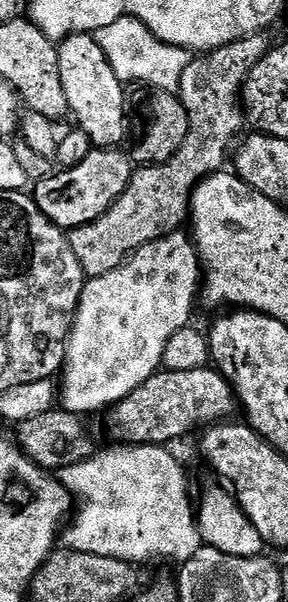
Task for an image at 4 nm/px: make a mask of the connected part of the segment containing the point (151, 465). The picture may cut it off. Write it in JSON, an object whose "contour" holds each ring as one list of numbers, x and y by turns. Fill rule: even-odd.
{"contour":[[145,443,122,445,118,449,118,451,99,450,86,461,64,467,58,472,61,485,71,491,79,502,80,499,84,502,81,507,79,504,71,520,72,528,70,523,63,532,63,546,69,551,78,553,127,559,136,565,140,565,143,559,173,559,176,565,184,564,190,557,194,557,194,553,198,553,202,540,198,515,194,510,194,495,192,499,191,493,188,492,188,475,184,472,183,465,164,445]]}

